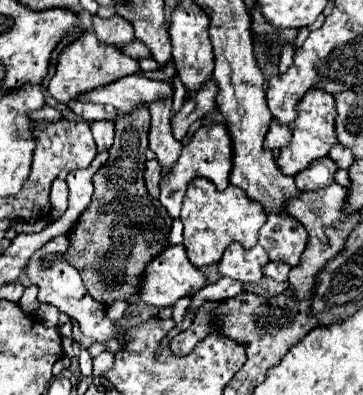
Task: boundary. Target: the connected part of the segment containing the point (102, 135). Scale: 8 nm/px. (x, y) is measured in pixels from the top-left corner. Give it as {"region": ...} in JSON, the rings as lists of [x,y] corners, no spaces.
{"region":[[[91,122],[91,132],[97,144],[99,152],[107,152],[113,144],[115,136],[115,124],[113,122]]]}

